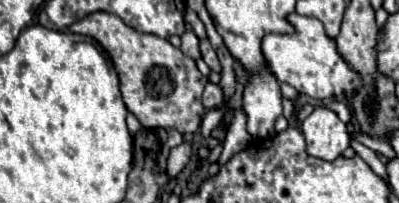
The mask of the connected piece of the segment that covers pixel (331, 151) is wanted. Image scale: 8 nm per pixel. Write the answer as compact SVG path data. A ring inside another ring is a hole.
M314 108L302 122L302 132L306 138L306 152L320 160L332 162L350 146L346 124L326 108Z

